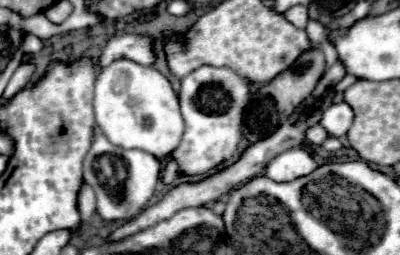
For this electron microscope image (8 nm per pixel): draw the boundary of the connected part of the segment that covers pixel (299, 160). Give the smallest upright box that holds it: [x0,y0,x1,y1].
[266,148,318,182]

